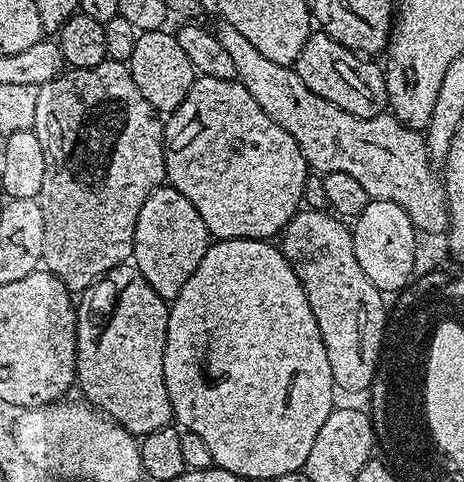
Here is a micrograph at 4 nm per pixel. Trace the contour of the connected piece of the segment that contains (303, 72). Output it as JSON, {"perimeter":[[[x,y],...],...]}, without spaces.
{"perimeter":[[[312,31],[309,32],[302,47],[302,55],[298,55],[294,68],[302,83],[306,83],[314,95],[322,95],[326,103],[334,103],[334,107],[342,107],[342,111],[350,111],[350,115],[358,115],[358,119],[370,119],[388,109],[384,71],[377,62],[375,65],[372,61],[375,60],[347,49],[329,33]]]}

